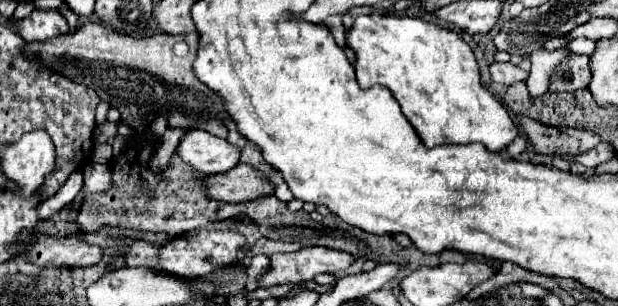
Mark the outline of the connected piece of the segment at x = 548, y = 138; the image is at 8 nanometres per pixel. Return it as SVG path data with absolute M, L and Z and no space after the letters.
M517 118L523 132L535 146L539 154L549 156L577 156L585 150L595 148L601 140L591 130L575 130L575 128L555 128L555 126L541 126L539 122L531 122L527 118Z

